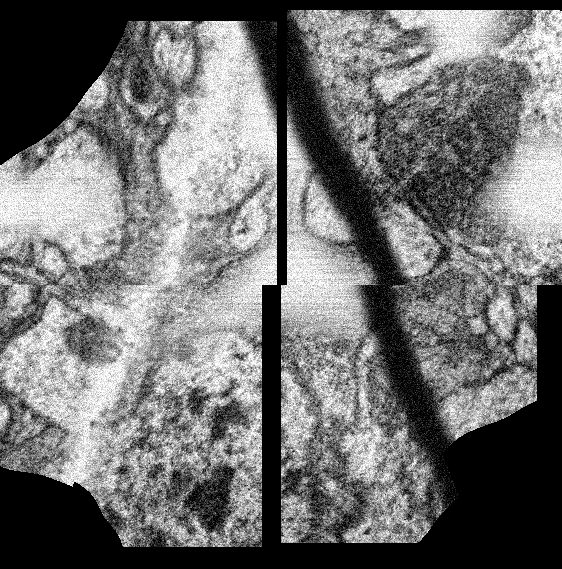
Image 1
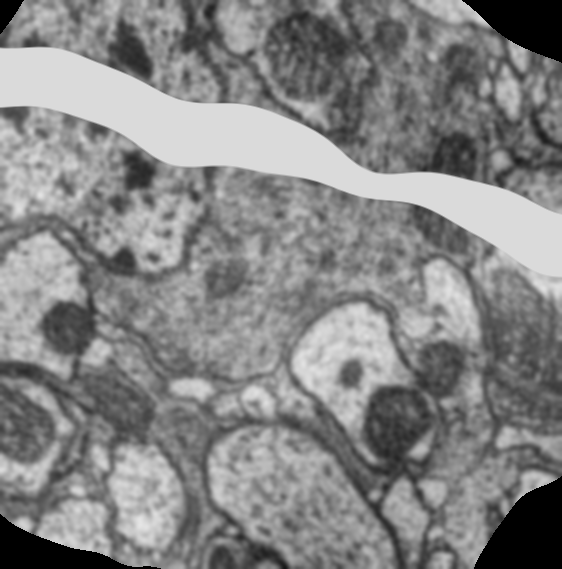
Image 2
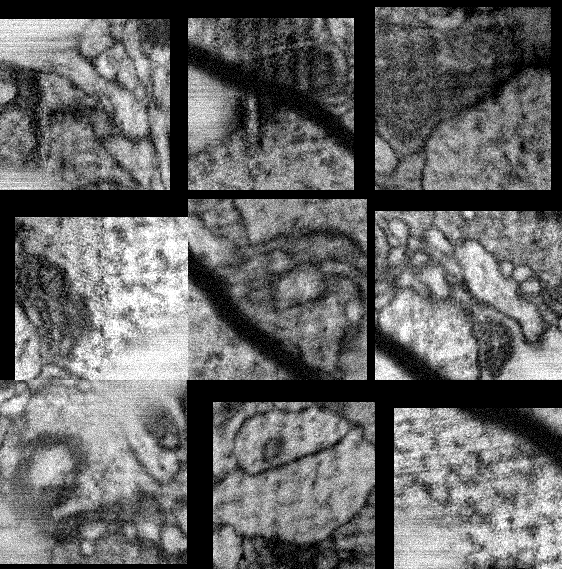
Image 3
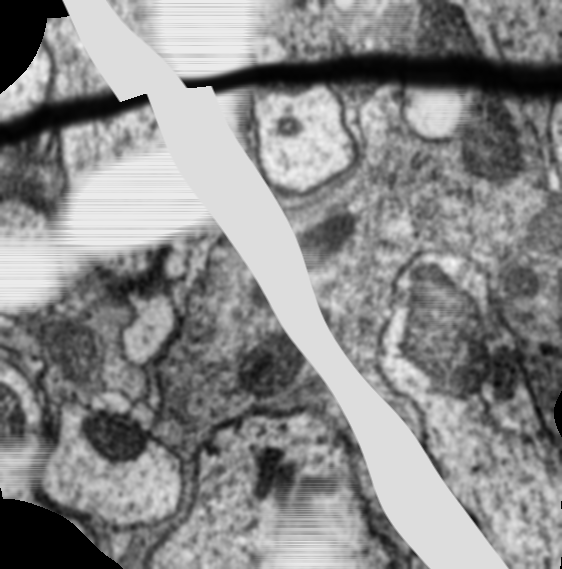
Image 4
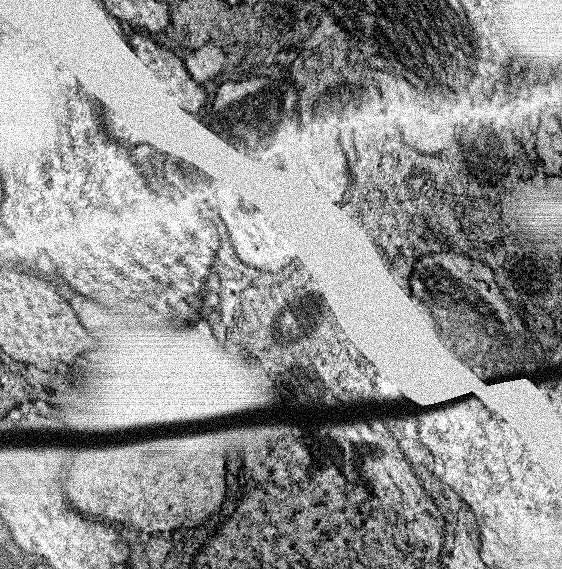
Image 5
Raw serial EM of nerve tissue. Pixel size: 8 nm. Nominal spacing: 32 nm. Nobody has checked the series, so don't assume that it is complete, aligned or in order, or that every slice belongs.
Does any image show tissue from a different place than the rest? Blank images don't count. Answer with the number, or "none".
3

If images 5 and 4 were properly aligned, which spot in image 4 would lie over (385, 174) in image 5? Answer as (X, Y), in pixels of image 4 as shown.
(391, 157)

